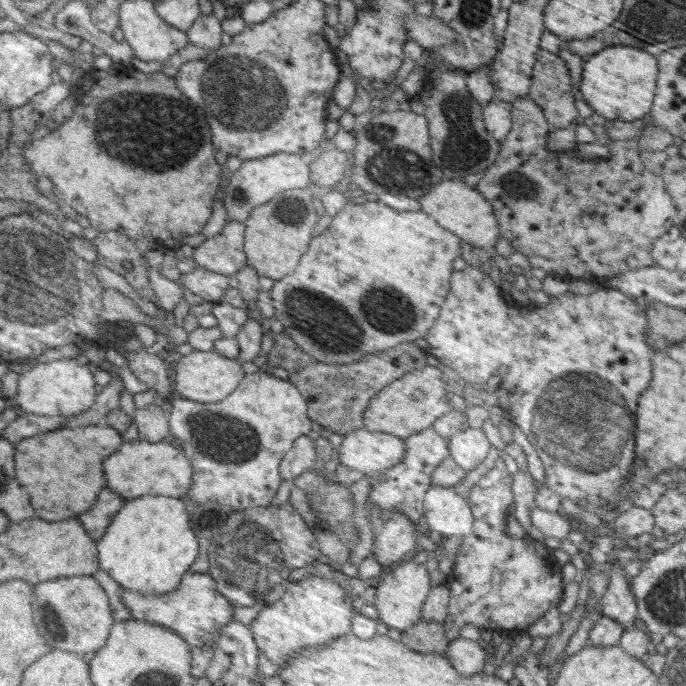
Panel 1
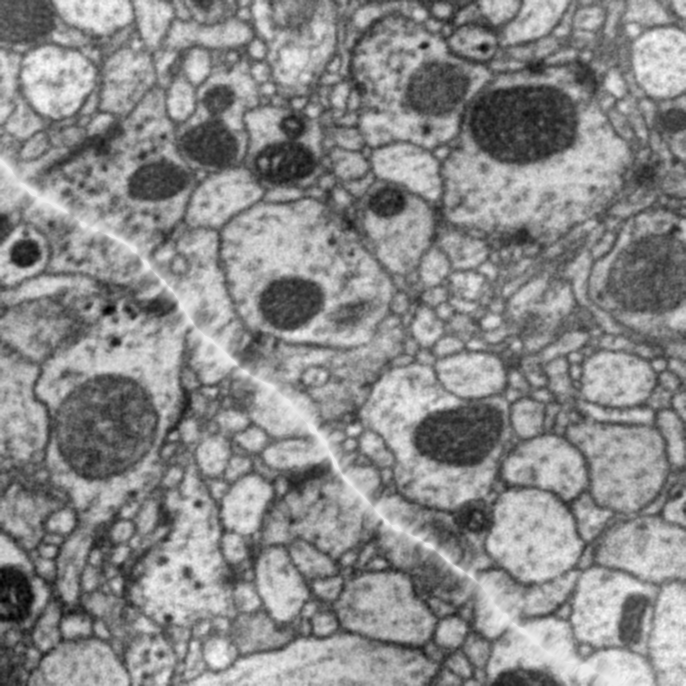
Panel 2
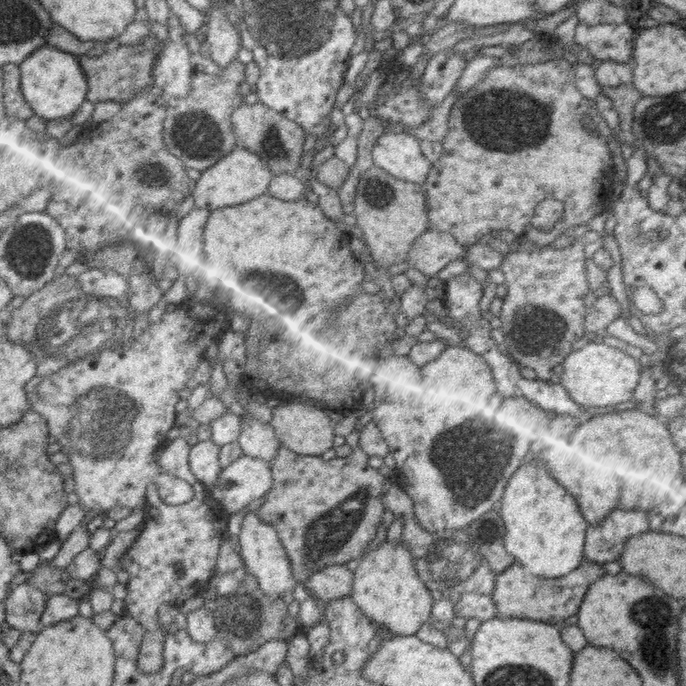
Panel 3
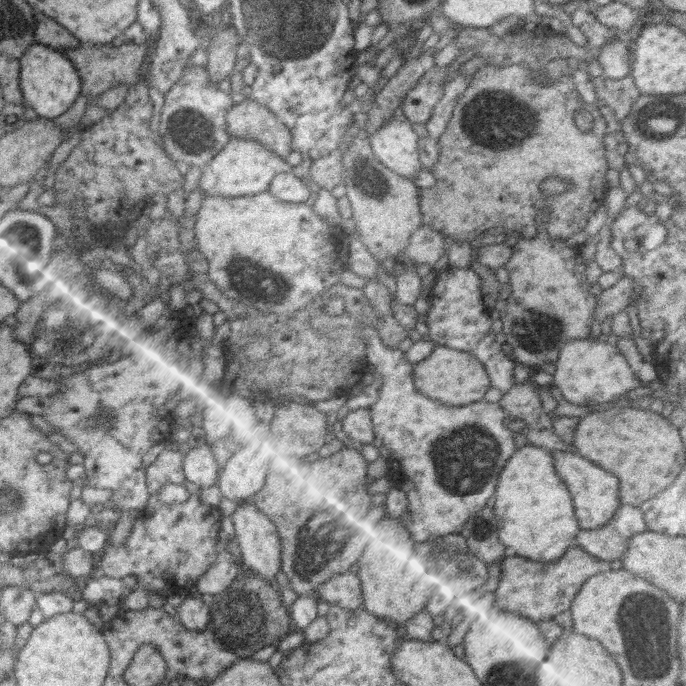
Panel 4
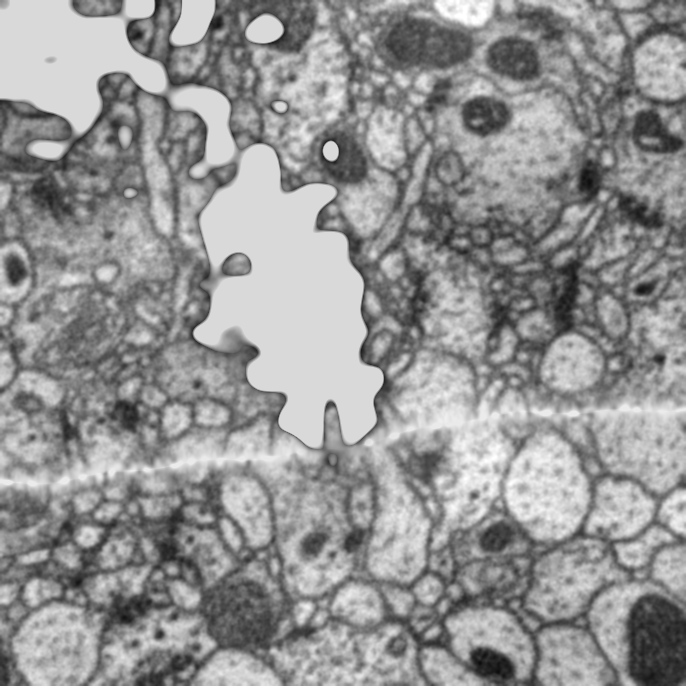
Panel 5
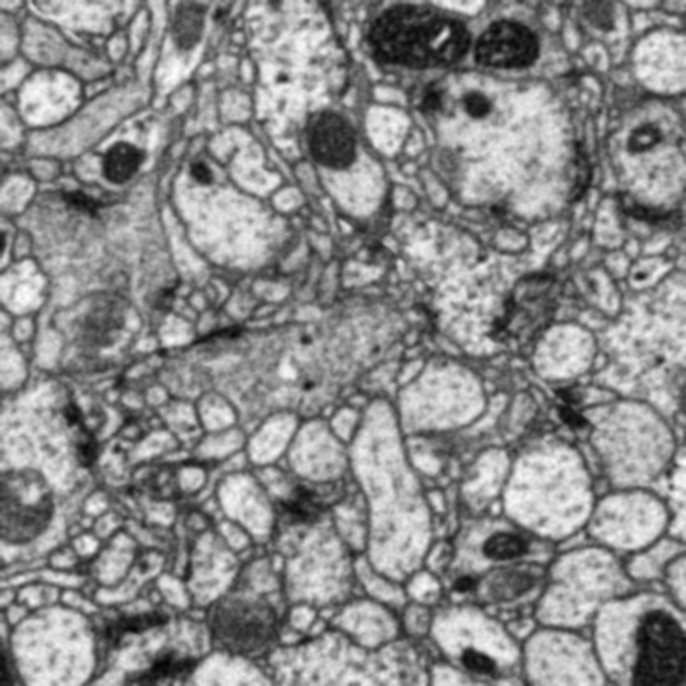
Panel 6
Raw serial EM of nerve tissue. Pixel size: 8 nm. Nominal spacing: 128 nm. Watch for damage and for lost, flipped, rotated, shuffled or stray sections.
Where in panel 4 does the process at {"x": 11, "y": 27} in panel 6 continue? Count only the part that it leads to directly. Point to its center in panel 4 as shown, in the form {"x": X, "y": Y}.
{"x": 8, "y": 70}

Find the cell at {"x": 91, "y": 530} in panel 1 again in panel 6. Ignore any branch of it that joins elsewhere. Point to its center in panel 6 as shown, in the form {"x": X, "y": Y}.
{"x": 648, "y": 565}

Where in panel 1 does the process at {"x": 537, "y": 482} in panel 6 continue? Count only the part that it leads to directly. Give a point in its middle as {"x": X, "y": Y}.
{"x": 149, "y": 545}

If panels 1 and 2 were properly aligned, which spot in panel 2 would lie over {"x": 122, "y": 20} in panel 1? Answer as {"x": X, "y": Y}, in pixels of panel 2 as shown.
{"x": 558, "y": 16}

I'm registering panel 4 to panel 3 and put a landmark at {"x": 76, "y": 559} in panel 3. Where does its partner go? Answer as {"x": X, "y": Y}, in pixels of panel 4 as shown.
{"x": 76, "y": 560}

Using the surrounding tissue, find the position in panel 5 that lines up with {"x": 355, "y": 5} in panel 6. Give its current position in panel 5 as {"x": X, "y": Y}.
{"x": 357, "y": 12}

